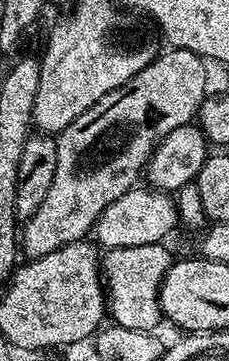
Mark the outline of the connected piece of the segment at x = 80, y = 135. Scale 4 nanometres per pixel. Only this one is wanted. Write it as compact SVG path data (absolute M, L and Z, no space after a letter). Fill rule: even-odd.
M169 48L162 51L146 68L139 70L139 74L123 82L123 86L111 90L111 94L103 94L103 98L99 98L91 110L83 110L83 114L79 114L71 126L63 129L56 137L57 165L55 178L51 178L51 190L47 190L47 198L43 198L39 210L24 221L19 232L19 248L26 257L51 254L51 250L59 250L71 242L86 239L94 231L103 210L107 210L115 198L123 198L123 194L138 187L145 165L157 149L158 142L171 134L171 130L179 130L179 126L190 123L205 101L203 64L202 57L191 50Z

